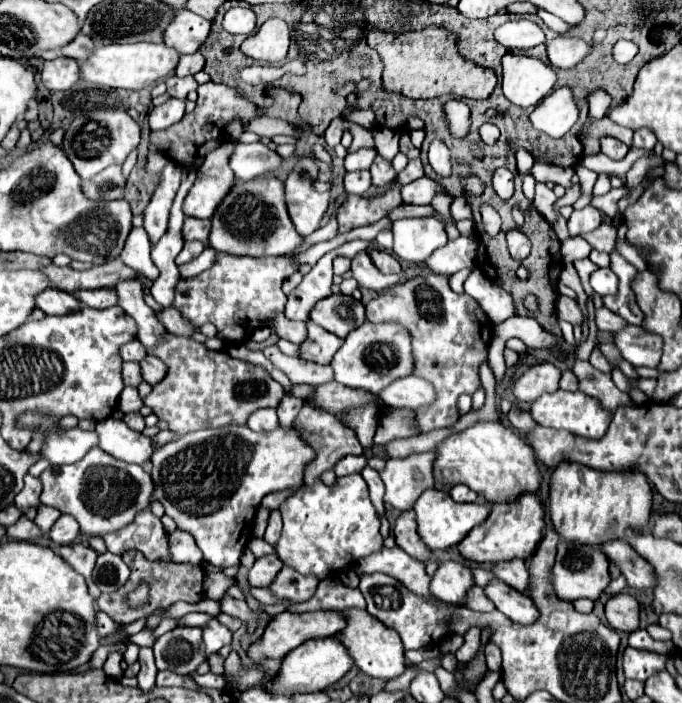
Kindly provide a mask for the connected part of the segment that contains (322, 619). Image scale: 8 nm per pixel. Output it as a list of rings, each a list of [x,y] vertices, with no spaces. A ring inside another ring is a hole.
[[[324,610],[306,612],[306,614],[280,612],[280,614],[276,614],[276,616],[270,620],[270,624],[266,626],[264,634],[260,636],[260,640],[248,646],[246,656],[248,656],[254,664],[260,664],[260,662],[266,660],[266,658],[282,660],[290,650],[298,648],[300,644],[304,644],[304,642],[308,642],[308,640],[314,640],[314,638],[334,636],[334,634],[340,632],[344,626],[346,626],[346,620],[344,620],[344,614],[342,614],[342,612],[324,612]]]

